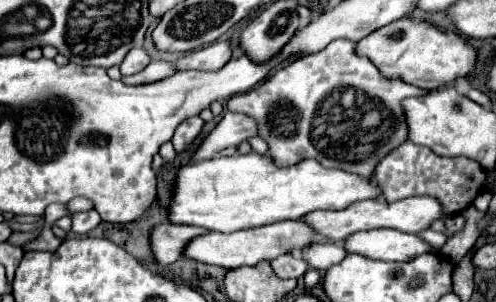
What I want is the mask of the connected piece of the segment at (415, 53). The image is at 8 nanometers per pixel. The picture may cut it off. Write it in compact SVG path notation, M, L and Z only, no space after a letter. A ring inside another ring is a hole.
M399 18L387 26L373 30L357 42L355 52L369 58L385 78L399 78L425 90L437 90L451 84L457 76L467 76L475 64L477 52L451 30L439 30L429 22L413 22Z

